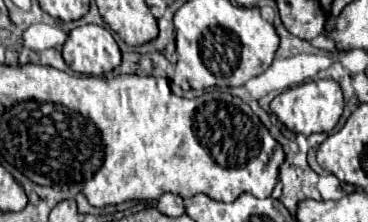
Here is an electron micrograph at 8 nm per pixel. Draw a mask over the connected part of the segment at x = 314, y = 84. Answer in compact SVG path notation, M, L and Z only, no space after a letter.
M320 79L320 81L308 81L308 83L286 89L284 93L280 93L272 99L270 109L278 117L278 121L282 121L294 133L302 133L302 135L328 133L334 129L334 125L338 123L338 119L342 115L344 97L342 97L340 85L336 85L336 81Z

